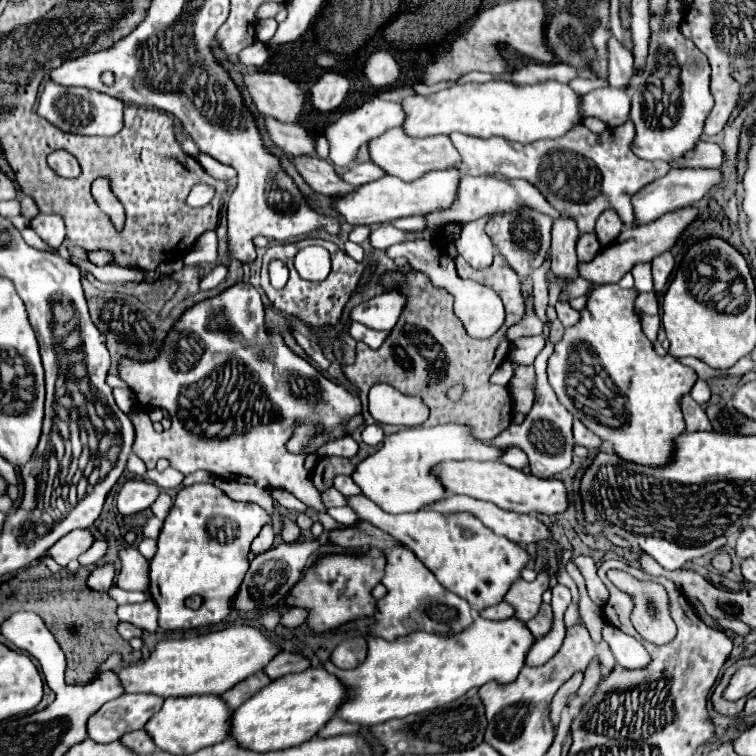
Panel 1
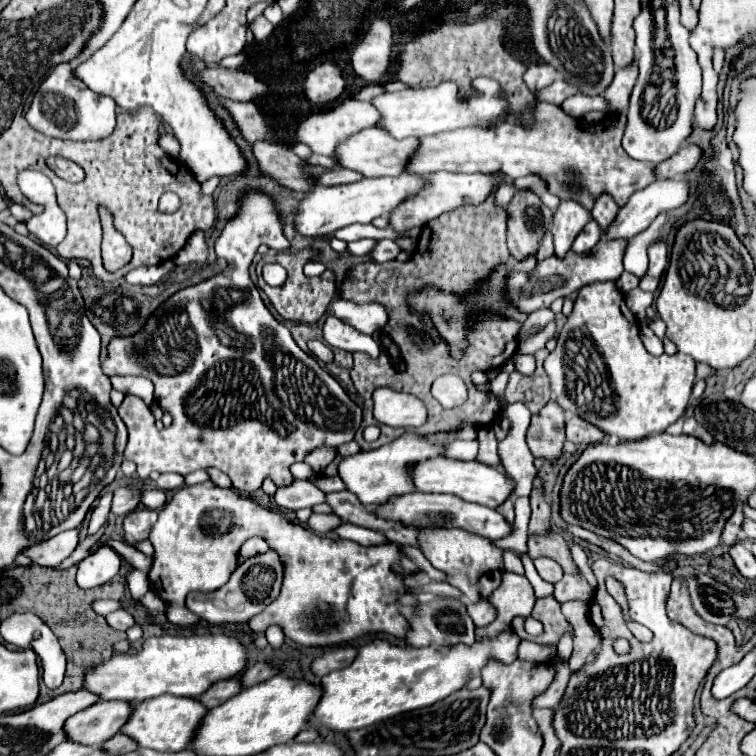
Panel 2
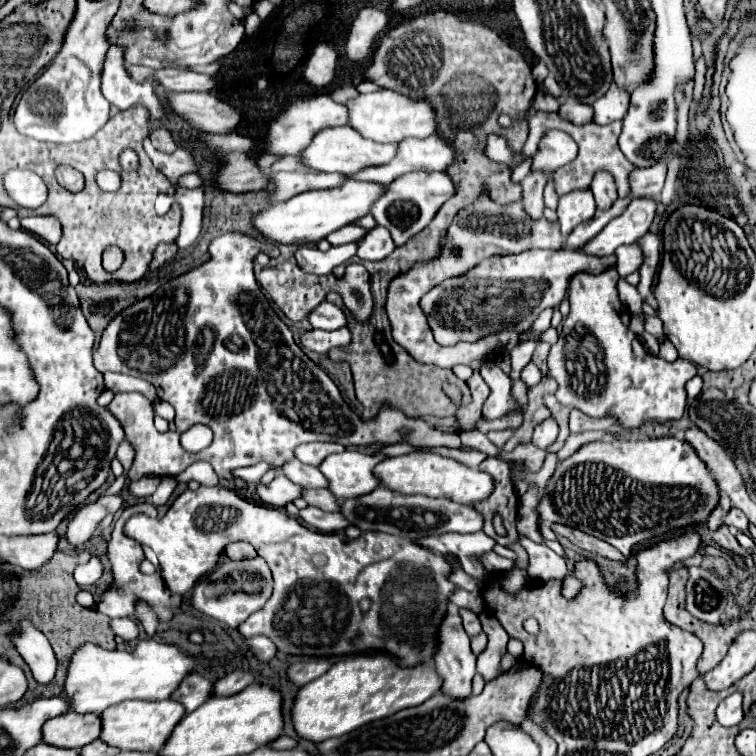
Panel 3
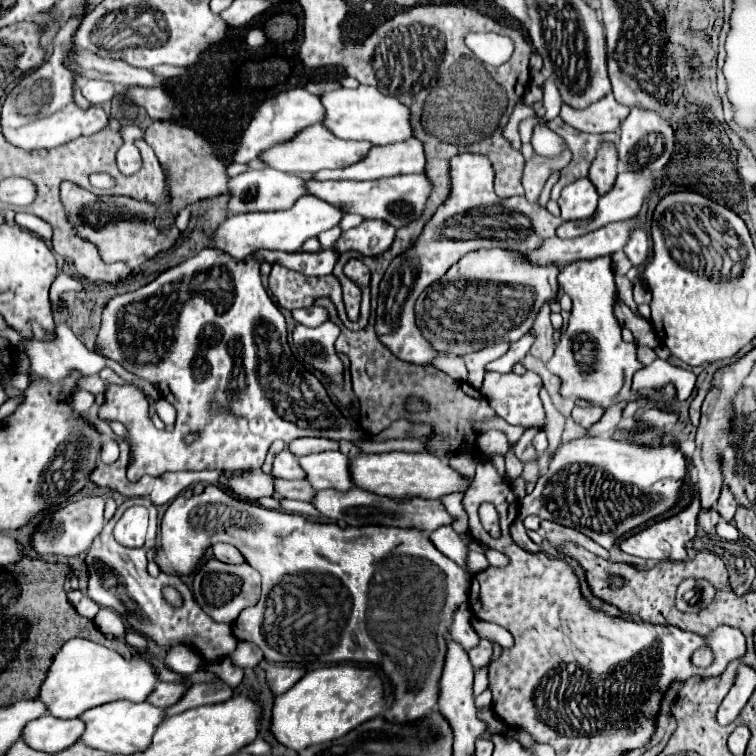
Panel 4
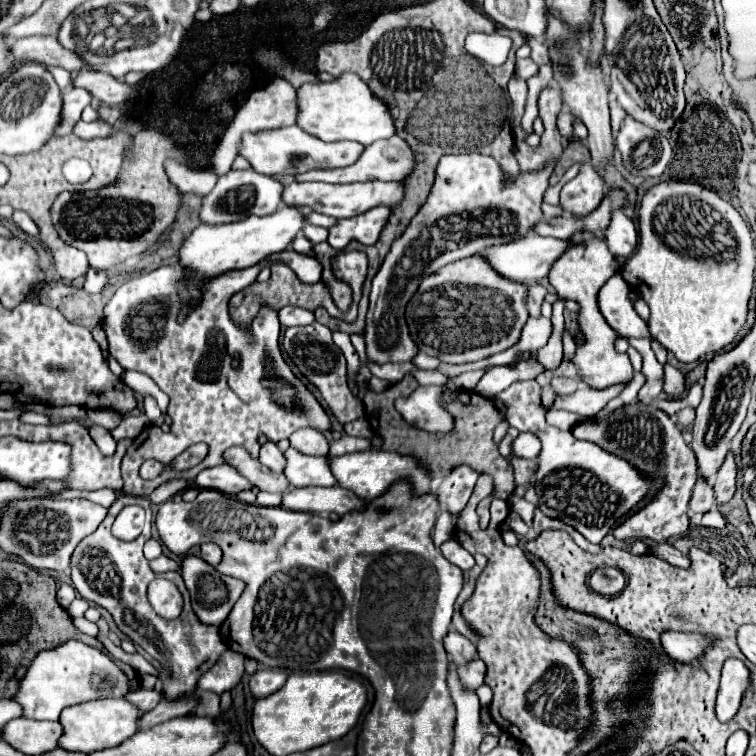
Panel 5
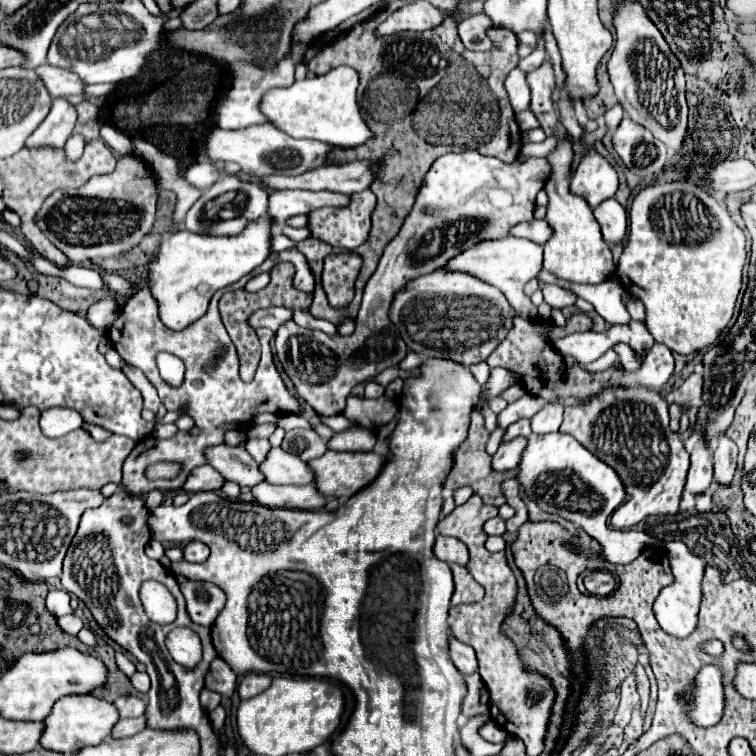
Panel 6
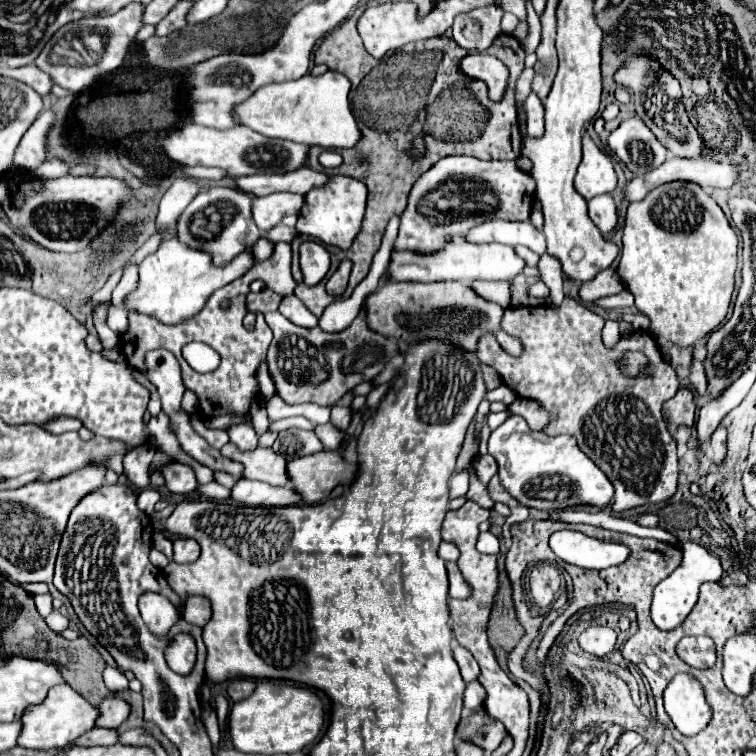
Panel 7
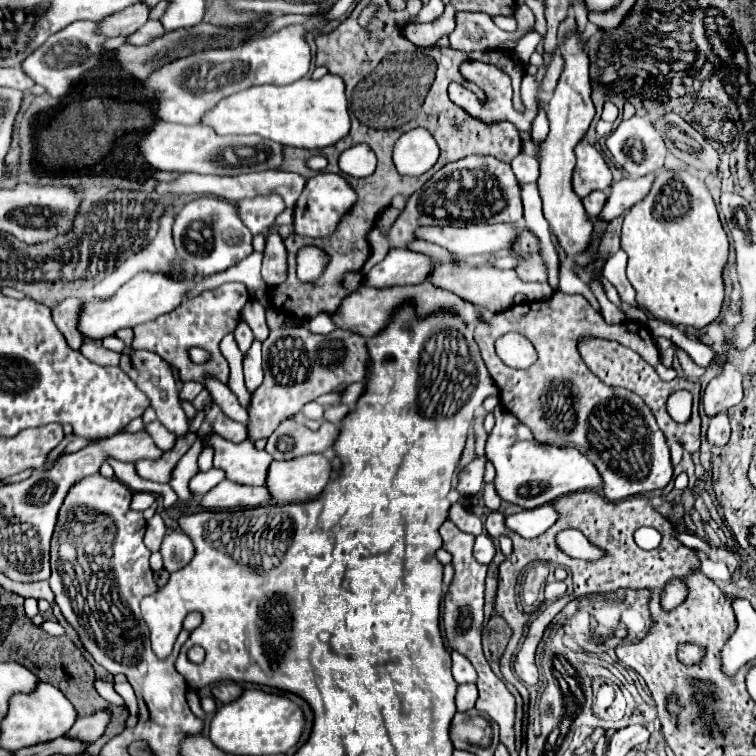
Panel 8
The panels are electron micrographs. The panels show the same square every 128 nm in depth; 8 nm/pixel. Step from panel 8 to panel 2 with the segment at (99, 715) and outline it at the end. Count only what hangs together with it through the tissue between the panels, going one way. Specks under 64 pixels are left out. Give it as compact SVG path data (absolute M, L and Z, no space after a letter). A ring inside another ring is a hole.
M236 678L218 680L218 682L214 682L214 684L204 692L204 694L196 696L196 700L198 700L200 704L204 704L206 708L214 708L214 706L222 704L224 700L228 700L230 696L238 694L240 690L242 690L242 688L240 688L240 684L238 684Z

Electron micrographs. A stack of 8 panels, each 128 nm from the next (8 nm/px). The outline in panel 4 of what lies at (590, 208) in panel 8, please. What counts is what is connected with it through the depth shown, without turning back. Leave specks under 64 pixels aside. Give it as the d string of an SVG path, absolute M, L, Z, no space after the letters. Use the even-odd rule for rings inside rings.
M634 228L630 232L630 238L628 238L628 242L624 244L622 250L624 250L624 254L628 256L628 260L634 266L642 266L646 262L646 258L648 258L648 248L650 248L650 244L648 244L646 232L640 230L640 228Z

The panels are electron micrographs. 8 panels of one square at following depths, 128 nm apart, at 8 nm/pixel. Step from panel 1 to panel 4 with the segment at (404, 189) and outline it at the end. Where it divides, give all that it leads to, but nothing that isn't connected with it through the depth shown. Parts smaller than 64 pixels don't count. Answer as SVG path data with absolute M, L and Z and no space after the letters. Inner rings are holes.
M300 196L296 204L282 212L254 212L244 216L228 216L224 222L218 224L216 230L210 234L210 246L222 250L224 254L232 256L234 260L248 260L258 250L284 250L296 252L304 240L316 236L322 230L328 230L340 222L344 212L332 208L324 200L316 196Z

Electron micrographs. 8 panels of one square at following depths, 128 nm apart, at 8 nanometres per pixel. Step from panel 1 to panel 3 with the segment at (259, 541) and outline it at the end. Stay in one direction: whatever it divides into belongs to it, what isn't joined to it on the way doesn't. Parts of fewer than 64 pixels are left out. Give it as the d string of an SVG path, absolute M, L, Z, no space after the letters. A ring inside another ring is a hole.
M232 542L224 548L224 554L230 558L230 560L244 560L244 558L254 558L256 552L250 544L246 542Z

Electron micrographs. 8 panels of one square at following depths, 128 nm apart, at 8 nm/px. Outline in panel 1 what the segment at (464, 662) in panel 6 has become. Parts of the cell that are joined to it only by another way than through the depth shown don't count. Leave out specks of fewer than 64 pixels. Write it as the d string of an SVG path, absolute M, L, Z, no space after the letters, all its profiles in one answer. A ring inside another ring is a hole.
M500 602L500 604L496 604L496 606L484 608L484 610L480 612L480 616L482 616L482 618L488 618L488 620L506 620L506 618L512 616L512 606Z

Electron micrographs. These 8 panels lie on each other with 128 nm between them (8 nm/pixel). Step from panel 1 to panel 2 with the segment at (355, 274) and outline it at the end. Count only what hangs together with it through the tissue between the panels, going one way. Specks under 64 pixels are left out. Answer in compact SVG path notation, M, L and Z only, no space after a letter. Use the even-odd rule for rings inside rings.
M278 252L278 254L270 254L270 256L272 256L272 262L282 264L282 266L286 268L288 278L286 278L286 282L284 282L282 286L278 286L278 288L268 286L268 284L264 282L264 278L262 278L262 266L264 266L264 262L260 260L260 262L258 262L258 288L264 290L264 294L270 298L270 302L272 302L274 308L276 308L276 312L278 312L284 320L302 322L302 324L306 324L306 322L316 322L316 320L324 314L324 310L328 308L330 300L332 300L334 294L336 294L336 278L334 278L334 274L332 274L330 270L326 270L322 276L316 276L316 278L304 276L304 272L302 272L300 266L304 264L306 252Z

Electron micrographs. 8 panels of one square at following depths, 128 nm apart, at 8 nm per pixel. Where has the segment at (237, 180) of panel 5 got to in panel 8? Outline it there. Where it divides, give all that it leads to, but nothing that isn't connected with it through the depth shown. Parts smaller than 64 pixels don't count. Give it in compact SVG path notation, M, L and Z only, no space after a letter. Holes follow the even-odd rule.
M198 198L194 202L188 202L176 214L172 234L182 264L192 268L196 276L210 276L222 272L252 254L252 234L236 216L236 206L218 198Z

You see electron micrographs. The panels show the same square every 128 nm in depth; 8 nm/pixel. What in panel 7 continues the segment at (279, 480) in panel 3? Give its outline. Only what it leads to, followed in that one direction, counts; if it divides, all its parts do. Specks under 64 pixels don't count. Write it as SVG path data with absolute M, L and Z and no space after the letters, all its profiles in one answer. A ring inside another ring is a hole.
M170 462L160 468L160 474L164 478L164 486L174 494L188 494L196 488L196 476L190 466Z

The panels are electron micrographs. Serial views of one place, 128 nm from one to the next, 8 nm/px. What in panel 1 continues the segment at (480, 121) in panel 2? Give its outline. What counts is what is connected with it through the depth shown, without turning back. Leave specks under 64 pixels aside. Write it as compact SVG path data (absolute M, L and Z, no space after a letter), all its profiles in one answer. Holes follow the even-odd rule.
M504 80L454 84L428 96L412 94L400 104L406 114L402 130L408 136L438 136L462 132L480 138L504 136L506 140L528 144L532 140L560 138L564 132L568 132L568 128L572 128L572 124L582 124L578 96L568 88L568 84L560 84L554 80L532 86L514 86Z

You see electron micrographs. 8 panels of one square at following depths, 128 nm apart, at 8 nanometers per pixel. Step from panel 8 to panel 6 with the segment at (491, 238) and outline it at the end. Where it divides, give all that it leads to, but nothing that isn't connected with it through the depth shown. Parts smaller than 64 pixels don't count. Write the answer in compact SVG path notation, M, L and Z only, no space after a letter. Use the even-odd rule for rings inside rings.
M530 220L530 222L516 224L514 228L508 230L508 234L518 236L518 238L528 238L536 244L544 244L548 240L548 236L552 234L552 230L548 228L548 224L544 224L544 220Z

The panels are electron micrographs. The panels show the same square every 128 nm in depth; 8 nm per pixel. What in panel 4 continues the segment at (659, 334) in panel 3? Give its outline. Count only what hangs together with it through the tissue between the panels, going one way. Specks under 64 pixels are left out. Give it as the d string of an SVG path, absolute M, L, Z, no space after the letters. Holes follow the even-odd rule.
M615 275L615 285L618 299L622 300L626 305L630 306L637 316L644 318L638 311L638 305L633 300L634 284L629 281L627 276Z

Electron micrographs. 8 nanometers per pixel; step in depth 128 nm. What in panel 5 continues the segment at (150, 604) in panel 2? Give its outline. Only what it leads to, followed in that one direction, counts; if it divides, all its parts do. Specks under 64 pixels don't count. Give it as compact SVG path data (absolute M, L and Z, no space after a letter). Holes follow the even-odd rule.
M184 556L182 558L182 578L184 578L184 584L190 592L190 602L192 602L192 610L194 614L198 616L198 620L202 624L214 624L214 626L220 626L228 612L232 610L232 604L240 598L240 592L244 590L244 586L240 584L240 580L232 578L232 576L220 576L214 566L210 564L204 564L198 556Z

